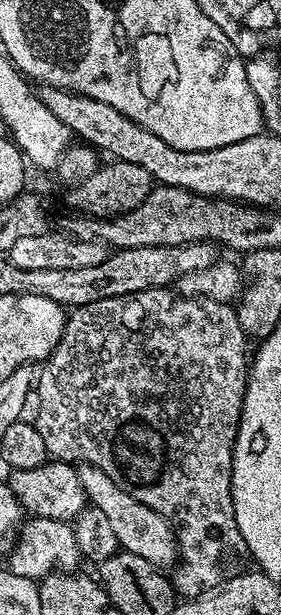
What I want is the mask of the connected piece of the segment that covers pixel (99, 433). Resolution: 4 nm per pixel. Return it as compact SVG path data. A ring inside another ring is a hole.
M158 288L156 290L144 290L143 292L135 292L127 296L111 296L111 300L95 300L95 304L87 304L86 306L76 307L65 319L65 331L59 340L59 344L49 355L45 366L39 370L39 389L43 392L63 392L64 390L81 390L84 393L95 392L101 396L101 415L98 418L71 418L64 412L47 413L45 415L36 415L35 425L38 432L43 432L43 440L47 440L47 448L50 455L54 459L62 462L71 462L74 464L84 464L86 466L94 466L103 472L107 472L107 476L111 476L111 480L115 480L115 484L119 484L119 488L123 488L123 492L131 492L131 496L135 496L135 500L139 500L143 504L147 504L147 508L151 508L155 512L159 512L159 516L163 516L169 521L173 527L173 533L177 536L177 549L179 551L181 570L174 569L171 574L171 581L174 591L182 599L199 598L204 594L217 590L225 582L230 582L235 576L246 573L247 567L250 565L251 559L249 549L243 540L243 532L239 532L239 524L235 524L235 508L233 507L233 497L231 496L231 472L233 471L233 449L235 448L235 440L237 439L237 429L239 428L239 420L241 419L241 409L243 408L243 400L245 399L245 384L247 381L247 354L245 358L245 342L247 343L247 335L245 330L239 324L239 316L236 309L228 302L216 302L215 299L208 296L182 296L180 293L174 292L169 288Z

